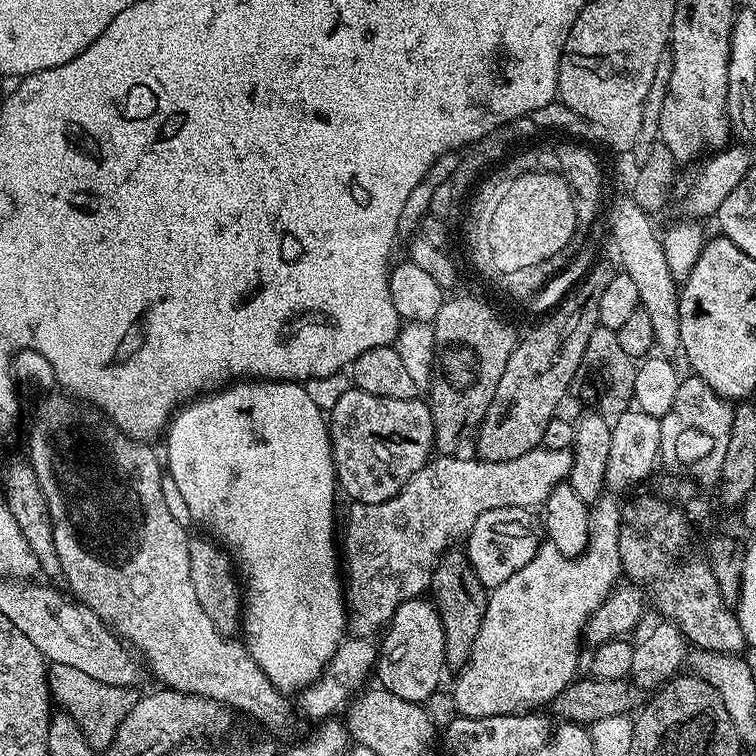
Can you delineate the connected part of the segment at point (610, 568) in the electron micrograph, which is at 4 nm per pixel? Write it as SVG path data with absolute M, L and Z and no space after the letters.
M605 494L600 497L599 500L596 501L594 507L591 509L592 514L592 525L590 526L590 538L588 539L588 551L583 556L567 556L566 554L562 554L562 550L558 550L558 546L554 546L553 544L549 544L547 542L541 543L542 546L540 548L537 547L535 551L533 551L532 556L530 559L524 561L524 565L521 566L518 570L514 570L514 574L510 574L510 578L506 578L506 582L502 582L498 587L491 589L489 598L488 598L488 605L486 606L486 614L482 618L482 626L480 627L480 636L474 642L474 650L470 654L470 658L466 661L463 668L459 669L458 675L460 676L456 680L456 685L452 688L452 704L456 707L455 711L462 716L469 716L470 718L486 718L487 716L511 716L513 714L520 714L523 713L525 710L536 710L539 704L544 704L544 706L549 705L552 699L557 696L561 692L563 688L567 688L569 684L572 683L573 680L577 679L578 672L576 672L576 655L580 652L580 646L582 647L582 637L584 635L584 628L587 626L587 622L591 615L594 614L595 610L604 599L607 598L609 592L616 588L618 581L621 579L622 576L622 569L620 567L620 555L618 554L618 542L620 541L620 513L622 511L622 504L621 501L616 501L617 498L615 495L612 494Z

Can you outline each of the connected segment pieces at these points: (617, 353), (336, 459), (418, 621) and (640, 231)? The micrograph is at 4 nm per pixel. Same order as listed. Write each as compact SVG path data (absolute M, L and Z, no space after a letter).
M598 327L594 334L590 334L590 342L586 342L586 351L582 353L582 362L578 362L572 388L591 411L605 418L615 418L633 407L636 365L637 361L629 358L626 350L622 350L616 332Z
M348 386L348 389L337 398L332 404L332 413L327 413L328 436L332 439L332 461L336 467L336 483L339 491L349 496L349 501L357 504L377 504L378 502L386 502L390 498L394 498L394 494L398 494L402 490L402 486L406 486L406 482L410 482L410 478L414 478L414 474L418 474L418 470L422 470L422 466L427 464L434 452L434 422L432 421L432 410L427 403L423 404L423 399L403 400L402 398L378 398L378 394L366 394L366 390L355 386Z
M428 598L402 602L387 625L388 633L378 644L374 676L379 687L404 698L408 702L423 705L436 692L440 675L446 672L444 651L446 638L442 630L442 618L435 603Z
M624 198L624 201L617 206L612 212L612 240L616 243L616 252L620 255L620 264L622 267L623 275L629 276L634 282L634 286L638 286L638 298L643 308L646 310L646 314L650 314L650 326L654 326L654 338L658 342L658 348L661 353L672 354L668 352L677 351L680 348L680 297L678 295L678 284L670 274L670 268L666 266L666 254L664 253L664 242L663 239L658 235L658 228L652 225L653 217L646 210L642 210L641 206L635 204L631 198Z

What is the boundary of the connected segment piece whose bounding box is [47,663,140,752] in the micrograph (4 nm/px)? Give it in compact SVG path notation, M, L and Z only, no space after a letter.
M51 663L47 669L49 695L63 711L68 712L78 722L92 750L103 752L113 741L122 719L126 718L134 702L139 699L139 693L133 687L116 687L98 682L96 678L75 669L74 666Z

